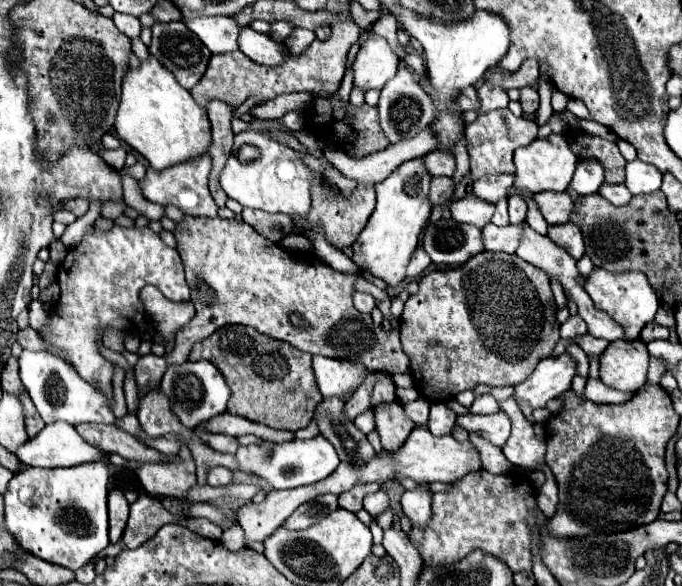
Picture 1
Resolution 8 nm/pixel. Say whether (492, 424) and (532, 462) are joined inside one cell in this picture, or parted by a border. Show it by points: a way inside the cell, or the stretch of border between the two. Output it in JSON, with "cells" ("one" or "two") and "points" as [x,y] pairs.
{"cells":"two","points":[[501,409],[506,412],[512,421],[511,436],[502,447]]}

